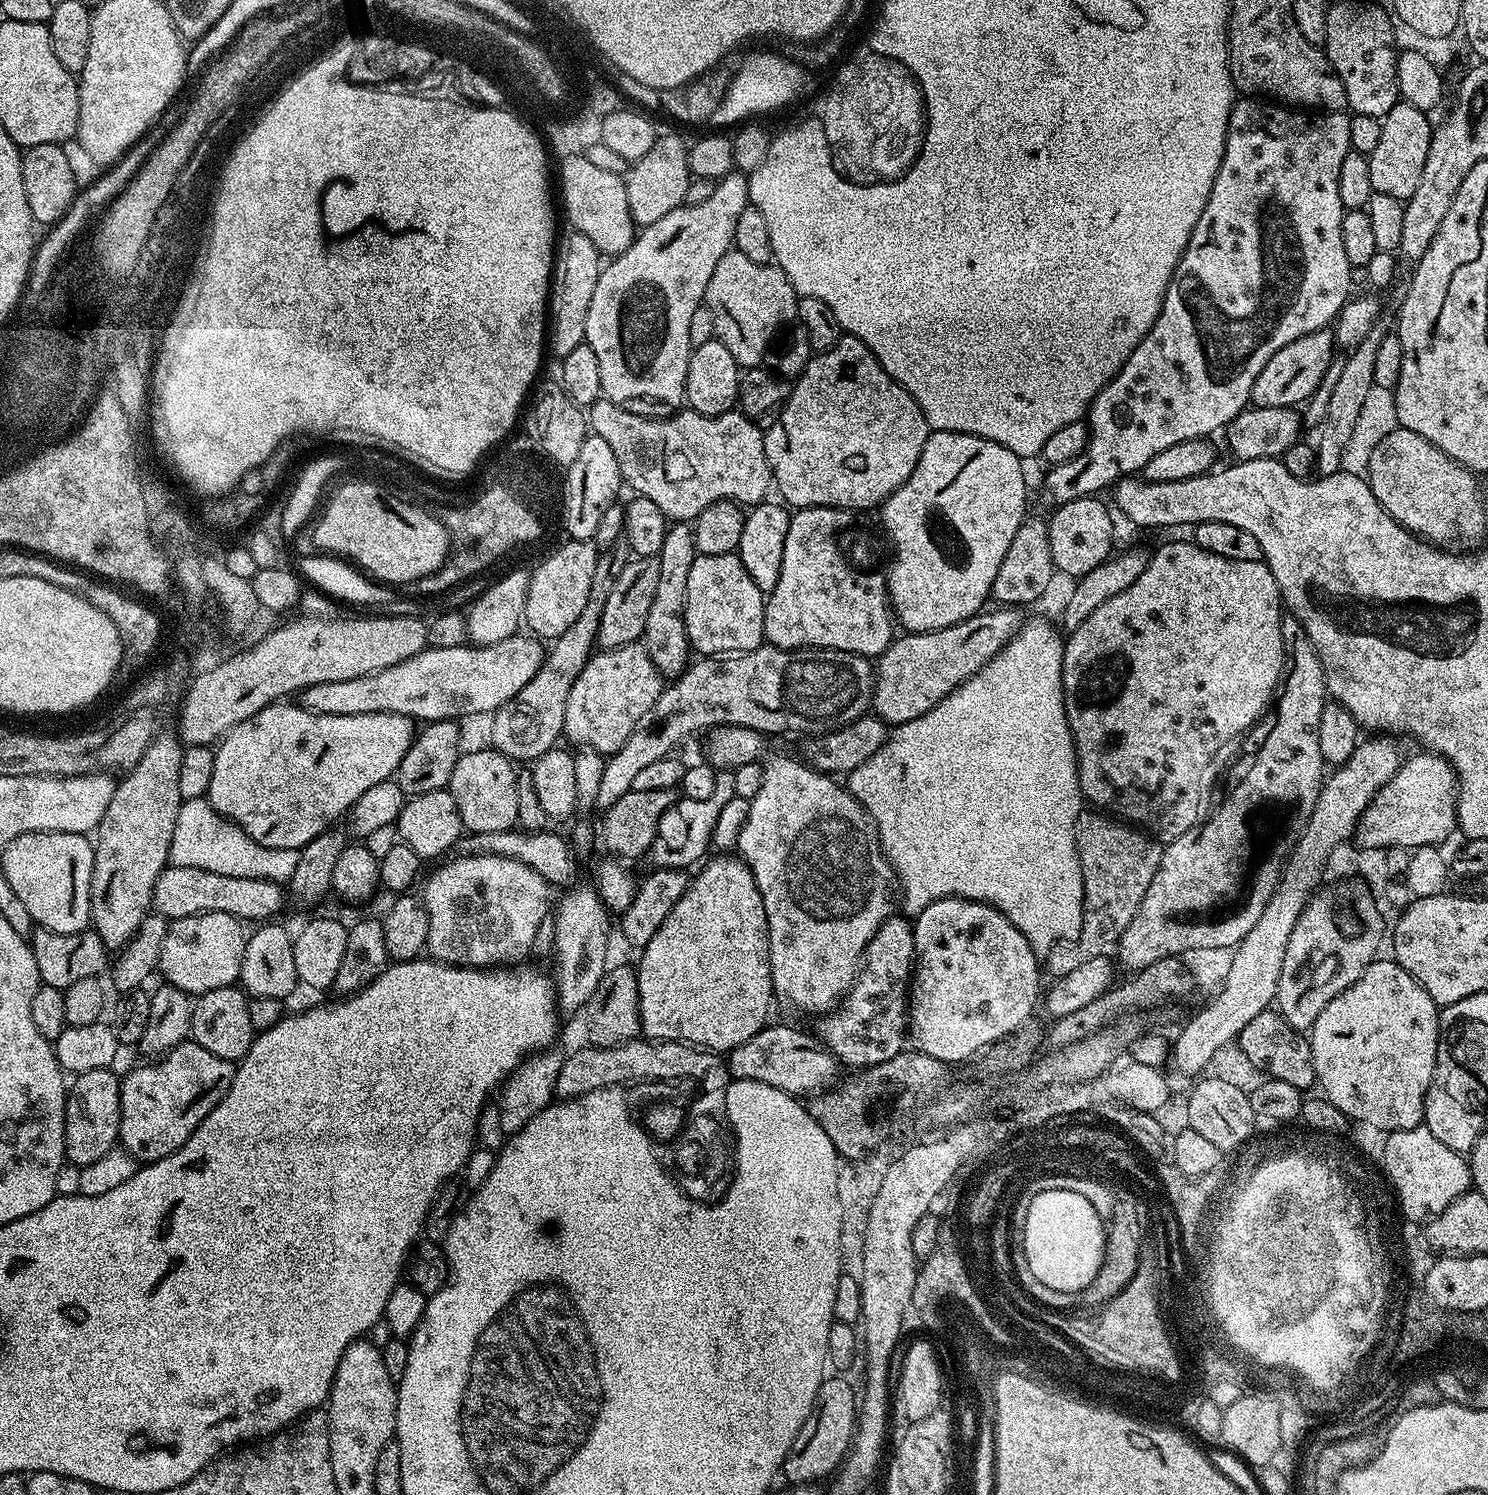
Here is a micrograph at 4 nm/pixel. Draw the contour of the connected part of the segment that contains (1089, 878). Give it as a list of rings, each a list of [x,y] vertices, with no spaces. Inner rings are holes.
[[[1082,810],[1074,822],[1074,834],[1084,883],[1084,921],[1075,938],[1060,940],[1047,952],[1046,972],[1047,975],[1049,972],[1049,977],[1052,978],[1070,974],[1070,970],[1082,966],[1082,962],[1090,962],[1090,958],[1105,955],[1115,945],[1116,941],[1120,939],[1122,930],[1126,930],[1126,926],[1130,926],[1130,918],[1134,918],[1142,898],[1146,898],[1146,890],[1149,888],[1154,874],[1158,874],[1158,866],[1162,862],[1164,853],[1161,841],[1100,810]]]

